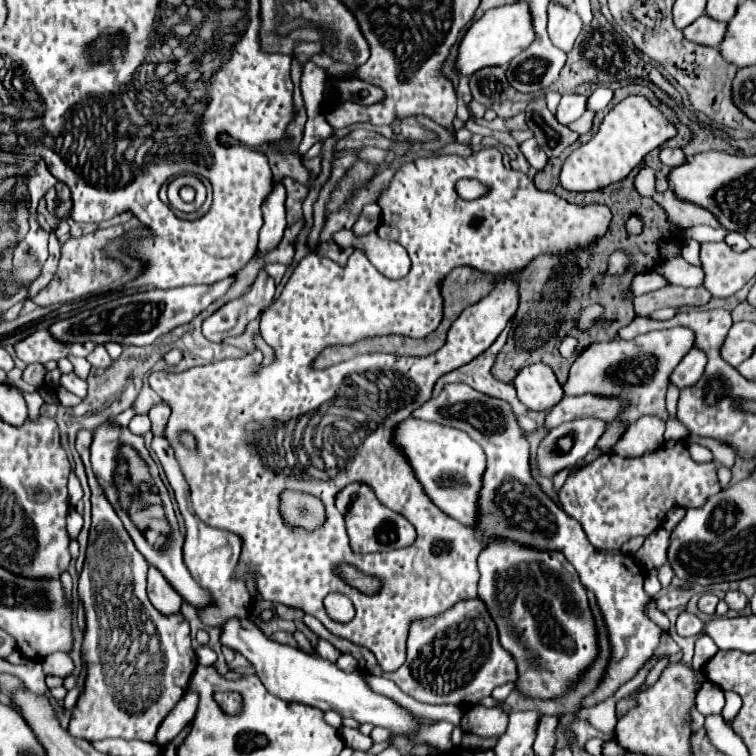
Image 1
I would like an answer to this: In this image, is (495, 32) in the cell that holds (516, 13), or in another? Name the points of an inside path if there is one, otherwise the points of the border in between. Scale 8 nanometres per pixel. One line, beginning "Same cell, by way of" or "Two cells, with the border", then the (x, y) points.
Same cell, by way of (506, 19)

